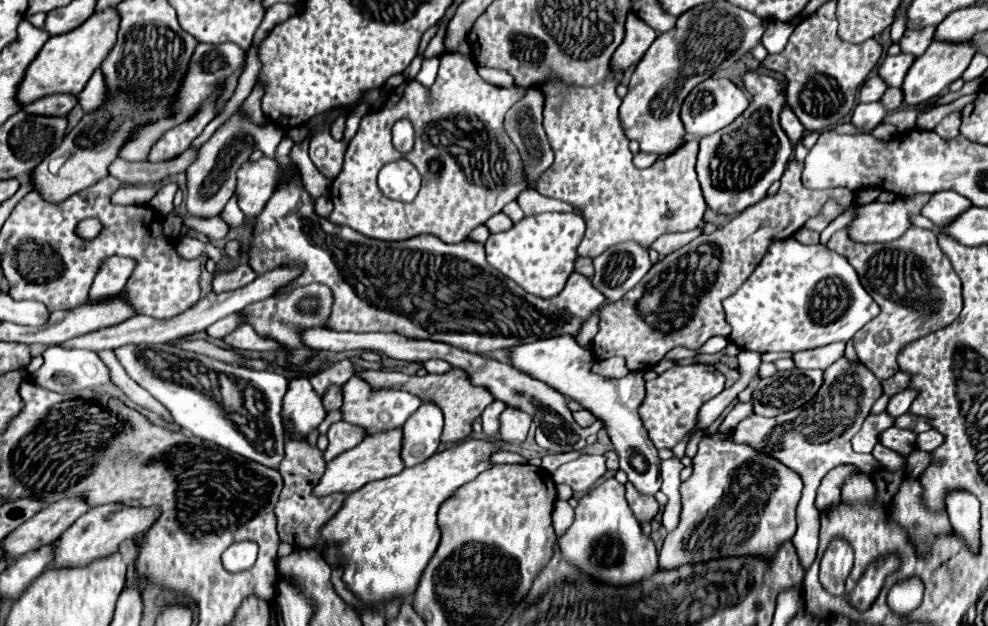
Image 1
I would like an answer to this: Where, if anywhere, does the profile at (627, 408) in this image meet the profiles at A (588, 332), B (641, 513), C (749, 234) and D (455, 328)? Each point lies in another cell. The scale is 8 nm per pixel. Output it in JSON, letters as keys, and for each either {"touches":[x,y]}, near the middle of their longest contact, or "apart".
{"A":{"touches":[579,344]},"B":{"touches":[639,490]},"C":{"touches":[637,370]},"D":{"touches":[544,338]}}

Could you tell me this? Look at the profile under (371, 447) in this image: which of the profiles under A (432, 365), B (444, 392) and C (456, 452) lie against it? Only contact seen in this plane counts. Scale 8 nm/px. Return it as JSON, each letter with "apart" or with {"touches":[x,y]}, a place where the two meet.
{"A":"apart","B":"apart","C":{"touches":[375,480]}}

